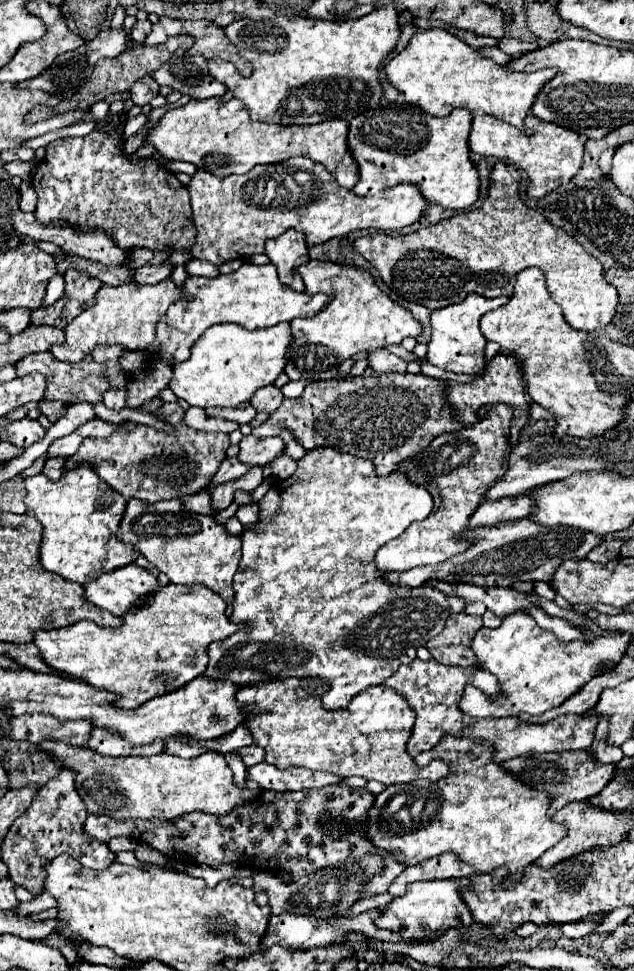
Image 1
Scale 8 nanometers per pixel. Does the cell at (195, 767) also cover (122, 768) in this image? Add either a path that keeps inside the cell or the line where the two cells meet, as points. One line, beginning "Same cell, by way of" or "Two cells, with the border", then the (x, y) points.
Same cell, by way of (158, 777)

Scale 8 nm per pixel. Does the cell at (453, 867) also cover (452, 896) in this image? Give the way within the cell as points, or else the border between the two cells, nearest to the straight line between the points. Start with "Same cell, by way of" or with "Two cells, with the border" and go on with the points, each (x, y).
Two cells, with the border (395, 897), (406, 895), (408, 893), (408, 888), (413, 883), (419, 883), (419, 881), (469, 877)

